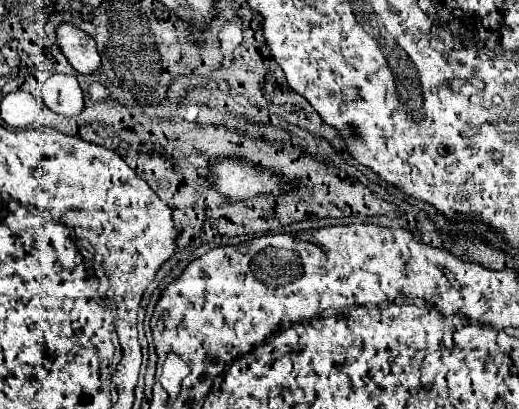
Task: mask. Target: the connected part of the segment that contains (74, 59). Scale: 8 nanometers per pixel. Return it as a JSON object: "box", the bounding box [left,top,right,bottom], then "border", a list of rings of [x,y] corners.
{"box":[57,24,101,76],"border":[[[61,24],[57,28],[57,42],[61,52],[77,72],[89,76],[101,66],[95,42],[83,30],[77,30],[71,24]]]}

